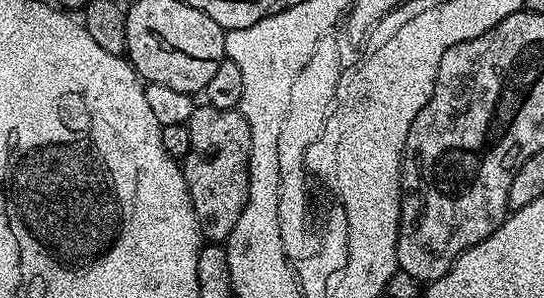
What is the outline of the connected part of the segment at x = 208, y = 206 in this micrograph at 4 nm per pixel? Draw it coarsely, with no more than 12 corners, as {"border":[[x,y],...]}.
{"border":[[195,106],[181,169],[203,240],[248,201],[250,126]]}

